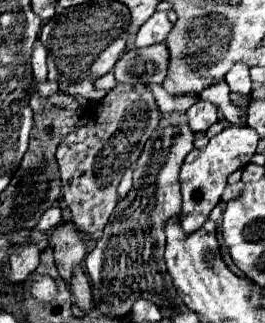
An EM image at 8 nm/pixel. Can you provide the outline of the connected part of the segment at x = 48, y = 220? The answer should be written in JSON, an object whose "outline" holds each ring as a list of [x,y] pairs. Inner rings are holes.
{"outline":[[[52,207],[52,209],[48,209],[48,211],[42,215],[42,219],[38,221],[36,229],[40,229],[40,231],[48,231],[48,229],[54,229],[54,227],[58,227],[58,225],[62,225],[62,223],[64,223],[62,209]]]}

